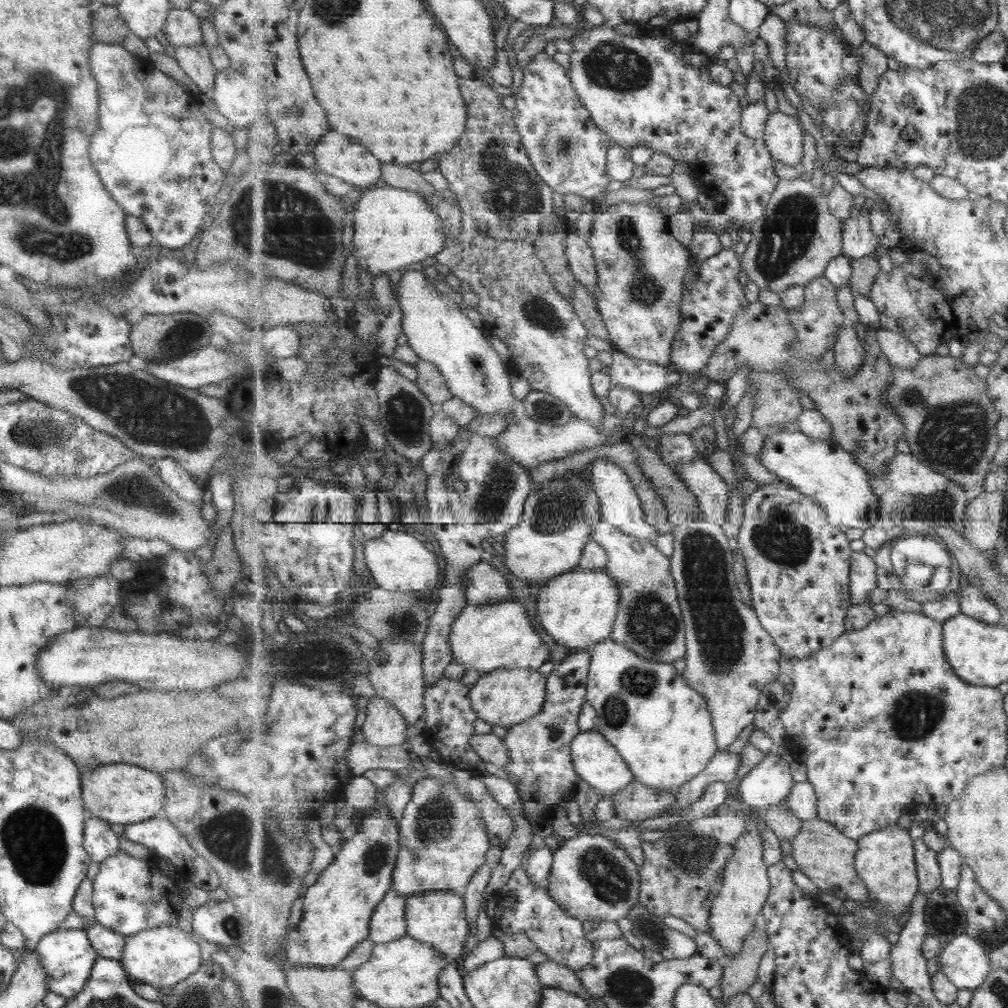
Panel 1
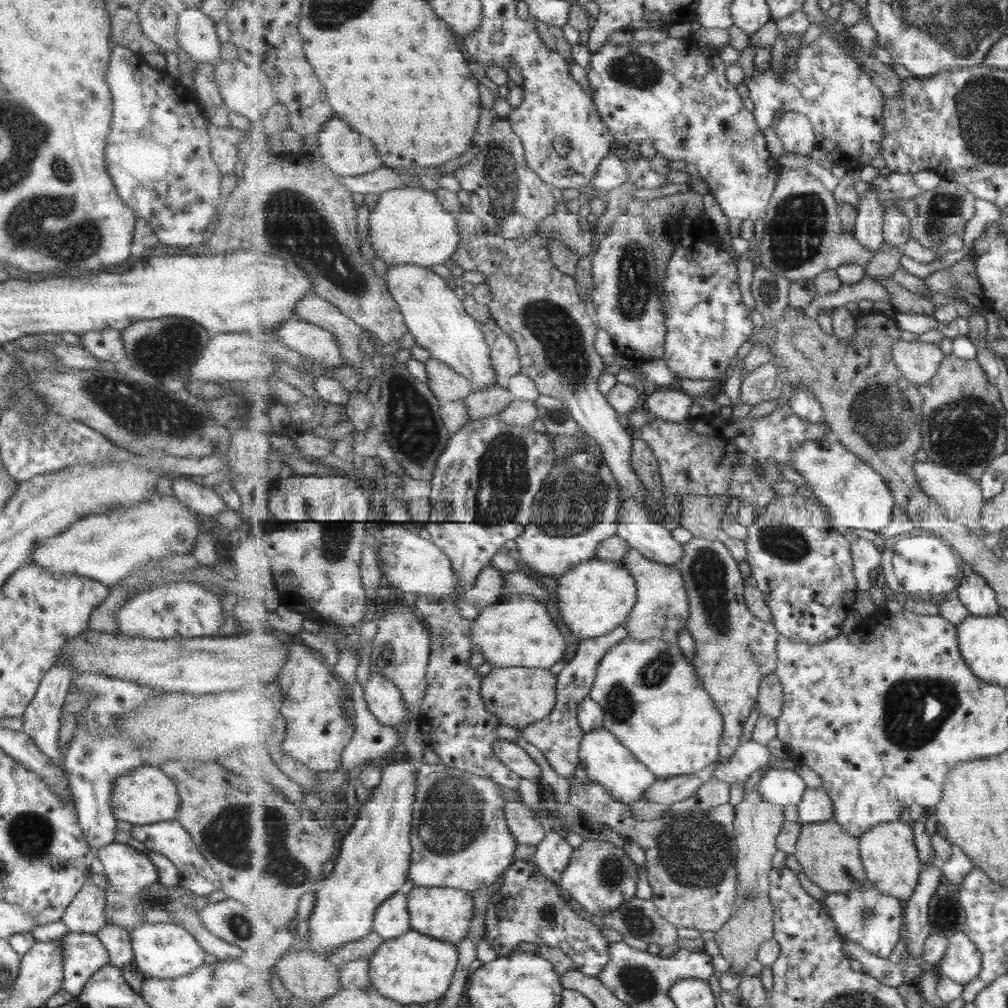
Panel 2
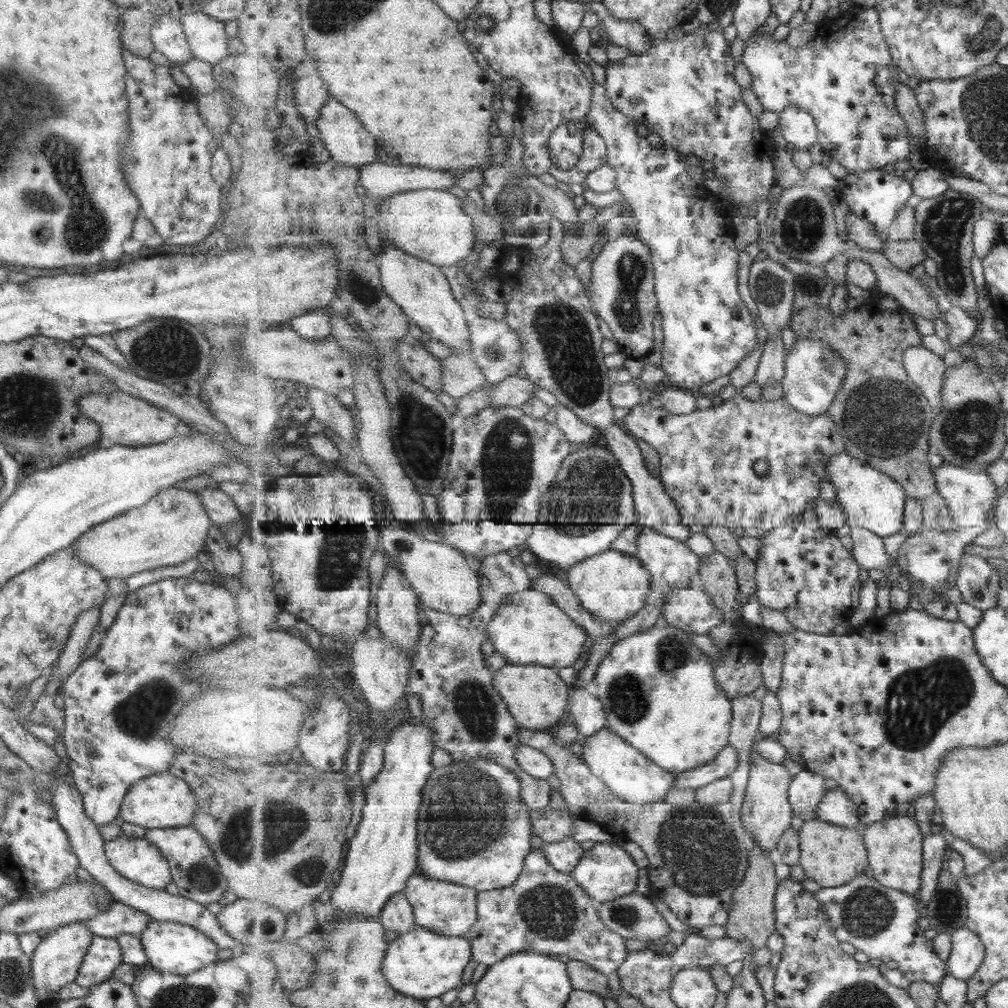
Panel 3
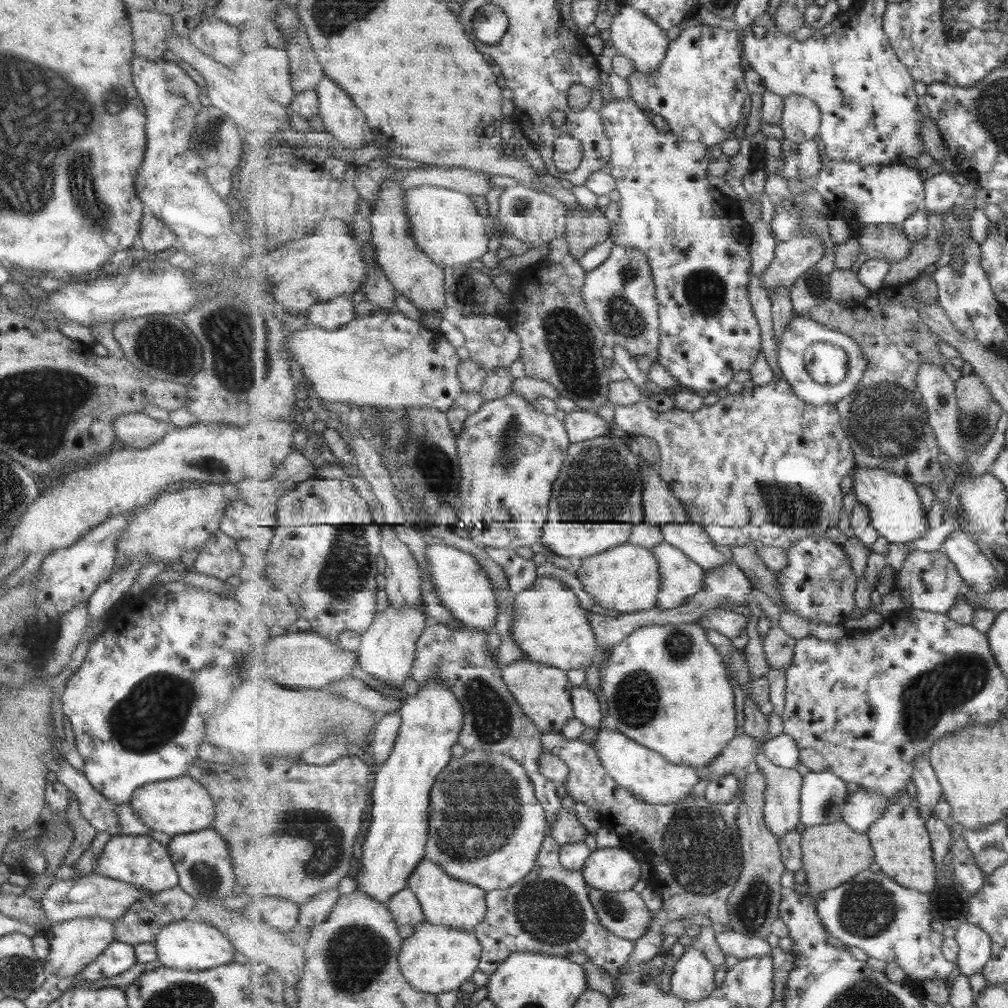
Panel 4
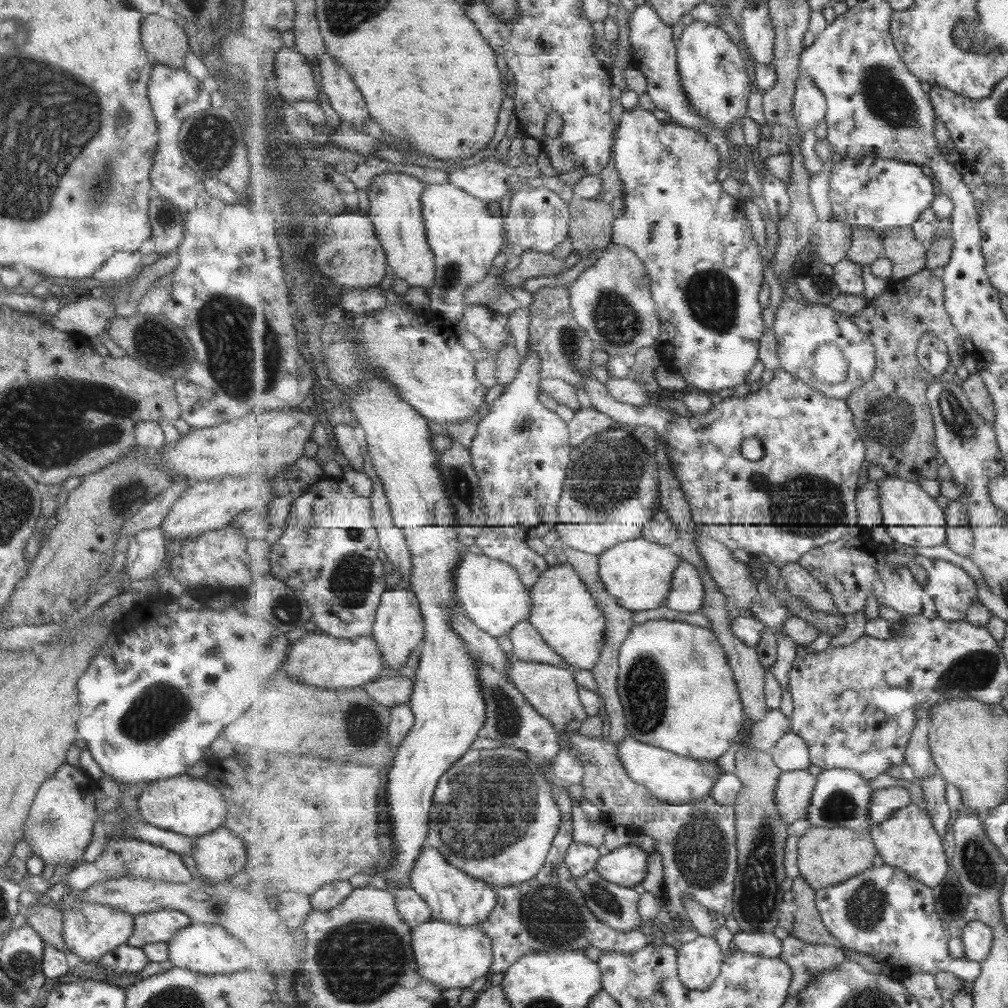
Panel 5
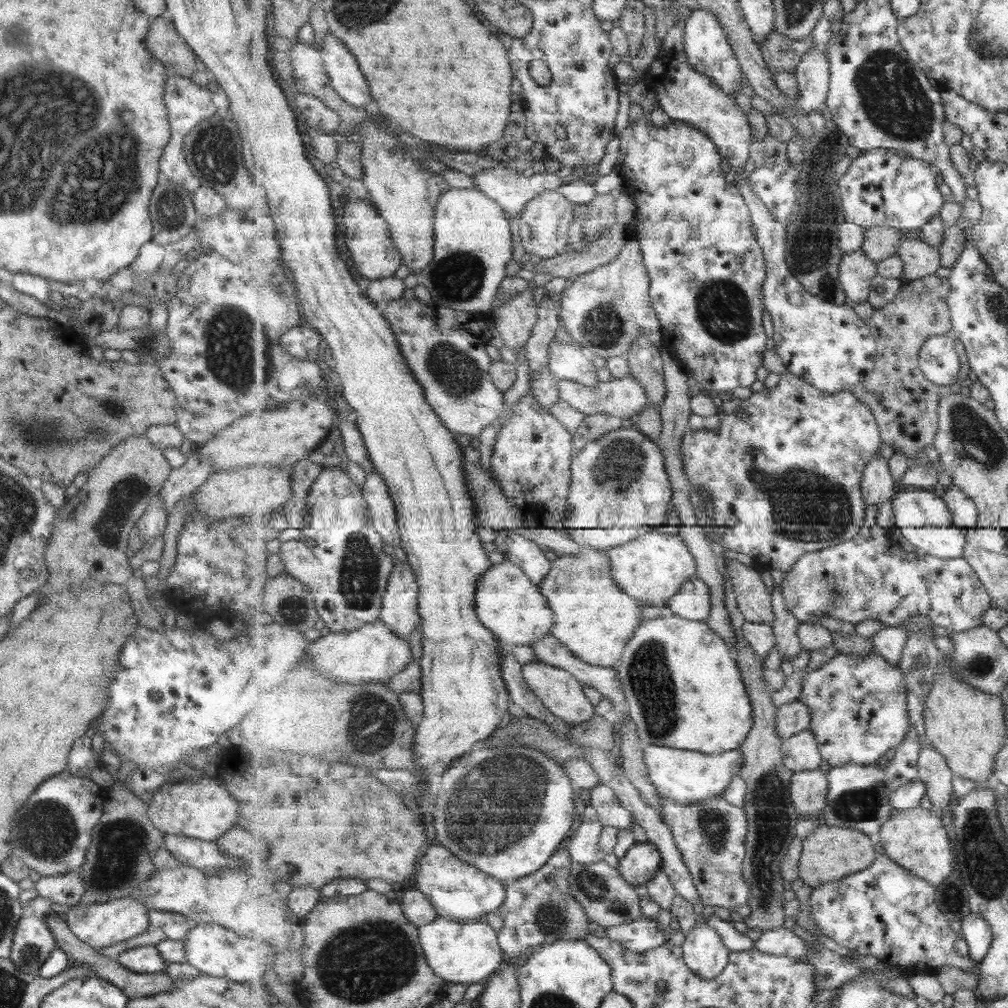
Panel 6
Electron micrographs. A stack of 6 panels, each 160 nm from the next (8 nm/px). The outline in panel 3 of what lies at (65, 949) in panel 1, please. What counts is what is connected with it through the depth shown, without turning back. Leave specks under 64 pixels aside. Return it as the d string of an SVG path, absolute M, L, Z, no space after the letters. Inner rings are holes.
M92 936L90 938L89 946L81 959L81 964L77 969L77 974L72 980L81 986L81 988L90 988L93 984L99 984L106 978L111 976L111 973L120 964L120 950L119 945L114 941L114 938L103 938L100 936Z

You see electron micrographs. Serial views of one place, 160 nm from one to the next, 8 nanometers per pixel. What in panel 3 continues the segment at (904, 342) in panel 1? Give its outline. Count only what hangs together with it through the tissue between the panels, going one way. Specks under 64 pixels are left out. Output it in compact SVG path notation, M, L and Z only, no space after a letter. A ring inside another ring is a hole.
M922 345L910 346L905 352L905 367L938 415L943 406L943 384L946 381L947 366L943 357Z

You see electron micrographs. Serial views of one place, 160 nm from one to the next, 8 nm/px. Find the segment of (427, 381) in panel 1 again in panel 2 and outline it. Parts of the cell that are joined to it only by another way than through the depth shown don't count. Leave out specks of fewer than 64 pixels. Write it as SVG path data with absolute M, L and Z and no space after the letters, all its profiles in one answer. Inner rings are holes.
M431 358L424 363L428 386L441 401L455 401L474 393L473 383L453 370L448 364Z

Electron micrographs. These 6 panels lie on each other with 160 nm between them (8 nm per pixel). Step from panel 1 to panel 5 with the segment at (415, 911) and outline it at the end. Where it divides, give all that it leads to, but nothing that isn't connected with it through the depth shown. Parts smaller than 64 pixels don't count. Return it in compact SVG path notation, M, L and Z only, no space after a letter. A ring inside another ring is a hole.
M429 844L424 845L422 854L415 859L410 886L426 899L433 912L433 920L439 922L481 926L498 904L498 893L494 886L451 865L441 852Z

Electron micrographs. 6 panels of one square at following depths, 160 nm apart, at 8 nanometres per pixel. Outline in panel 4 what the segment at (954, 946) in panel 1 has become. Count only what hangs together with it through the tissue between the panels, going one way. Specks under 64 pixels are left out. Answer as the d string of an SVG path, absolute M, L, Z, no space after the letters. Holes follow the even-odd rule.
M967 921L956 927L954 937L960 946L957 962L960 974L971 977L982 972L992 957L991 935L981 926Z

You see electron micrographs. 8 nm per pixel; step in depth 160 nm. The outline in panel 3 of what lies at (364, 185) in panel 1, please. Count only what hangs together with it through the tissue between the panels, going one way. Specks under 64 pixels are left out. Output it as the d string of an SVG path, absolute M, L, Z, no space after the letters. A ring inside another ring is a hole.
M330 96L326 106L323 107L316 127L320 132L321 142L329 154L329 158L336 162L361 169L378 161L378 140L371 132L365 130L365 126L361 124L361 120L357 118L357 114L353 110L349 110L347 106L337 102L333 96Z

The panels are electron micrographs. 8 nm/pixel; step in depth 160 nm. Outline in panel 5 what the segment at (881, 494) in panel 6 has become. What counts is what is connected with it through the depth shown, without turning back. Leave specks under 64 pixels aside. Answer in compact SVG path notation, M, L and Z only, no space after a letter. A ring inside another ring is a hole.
M868 481L863 485L858 491L856 501L860 530L884 524L880 503L880 486L877 481Z

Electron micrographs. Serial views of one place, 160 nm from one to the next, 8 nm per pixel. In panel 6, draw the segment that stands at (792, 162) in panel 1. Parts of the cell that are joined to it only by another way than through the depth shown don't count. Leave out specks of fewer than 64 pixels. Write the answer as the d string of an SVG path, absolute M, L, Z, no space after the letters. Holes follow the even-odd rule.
M812 46L801 59L795 75L799 83L801 99L799 109L810 112L823 112L830 94L830 60L823 46Z

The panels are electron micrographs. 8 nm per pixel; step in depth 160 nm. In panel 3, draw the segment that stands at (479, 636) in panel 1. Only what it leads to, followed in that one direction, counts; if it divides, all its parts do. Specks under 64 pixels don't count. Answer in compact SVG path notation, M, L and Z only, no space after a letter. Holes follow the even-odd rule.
M530 588L520 593L517 604L503 603L488 630L495 652L503 655L509 664L543 665L557 670L573 666L579 660L588 635L555 604L551 595Z

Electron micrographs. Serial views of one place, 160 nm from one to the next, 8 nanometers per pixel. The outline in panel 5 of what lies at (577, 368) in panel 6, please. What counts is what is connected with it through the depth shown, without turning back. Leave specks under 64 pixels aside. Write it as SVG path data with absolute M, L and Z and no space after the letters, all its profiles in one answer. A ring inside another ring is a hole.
M783 368L773 370L773 379L766 385L763 385L756 392L749 392L746 396L725 397L720 403L715 403L709 412L705 414L691 416L672 415L668 409L662 408L660 405L645 404L643 406L633 406L626 402L619 402L619 399L613 398L606 384L599 381L592 373L591 377L583 377L583 385L581 388L585 392L585 399L588 405L593 406L599 412L607 414L617 423L617 427L632 430L638 426L652 426L657 432L659 439L662 438L667 446L670 446L670 463L676 477L679 479L681 488L683 489L686 501L691 507L692 521L698 524L698 528L703 534L714 538L719 542L728 546L733 550L744 550L750 556L758 556L764 560L770 560L781 569L787 563L797 563L798 560L810 550L818 549L827 543L841 541L843 537L860 530L858 521L859 511L856 499L858 498L859 474L863 468L863 462L866 460L868 443L862 438L862 434L858 432L858 427L854 423L854 411L850 409L846 399L831 398L814 387L807 385L798 376L787 372ZM749 438L759 439L764 446L765 454L761 460L749 460L743 456L742 444Z

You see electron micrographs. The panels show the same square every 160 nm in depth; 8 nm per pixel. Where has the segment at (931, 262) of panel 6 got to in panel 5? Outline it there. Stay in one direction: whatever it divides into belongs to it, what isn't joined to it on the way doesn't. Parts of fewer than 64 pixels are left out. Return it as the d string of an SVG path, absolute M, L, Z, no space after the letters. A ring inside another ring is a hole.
M900 226L882 233L886 257L894 262L892 276L895 280L913 276L926 268L928 247L915 237L912 227Z

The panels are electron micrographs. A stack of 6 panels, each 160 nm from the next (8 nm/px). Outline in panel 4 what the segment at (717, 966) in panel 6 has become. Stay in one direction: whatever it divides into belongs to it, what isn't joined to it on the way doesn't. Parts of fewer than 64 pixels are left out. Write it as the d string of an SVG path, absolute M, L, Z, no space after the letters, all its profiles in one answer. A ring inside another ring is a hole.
M693 944L686 946L673 967L672 993L689 1002L711 996L717 988L715 970L715 966L702 950L695 948Z

